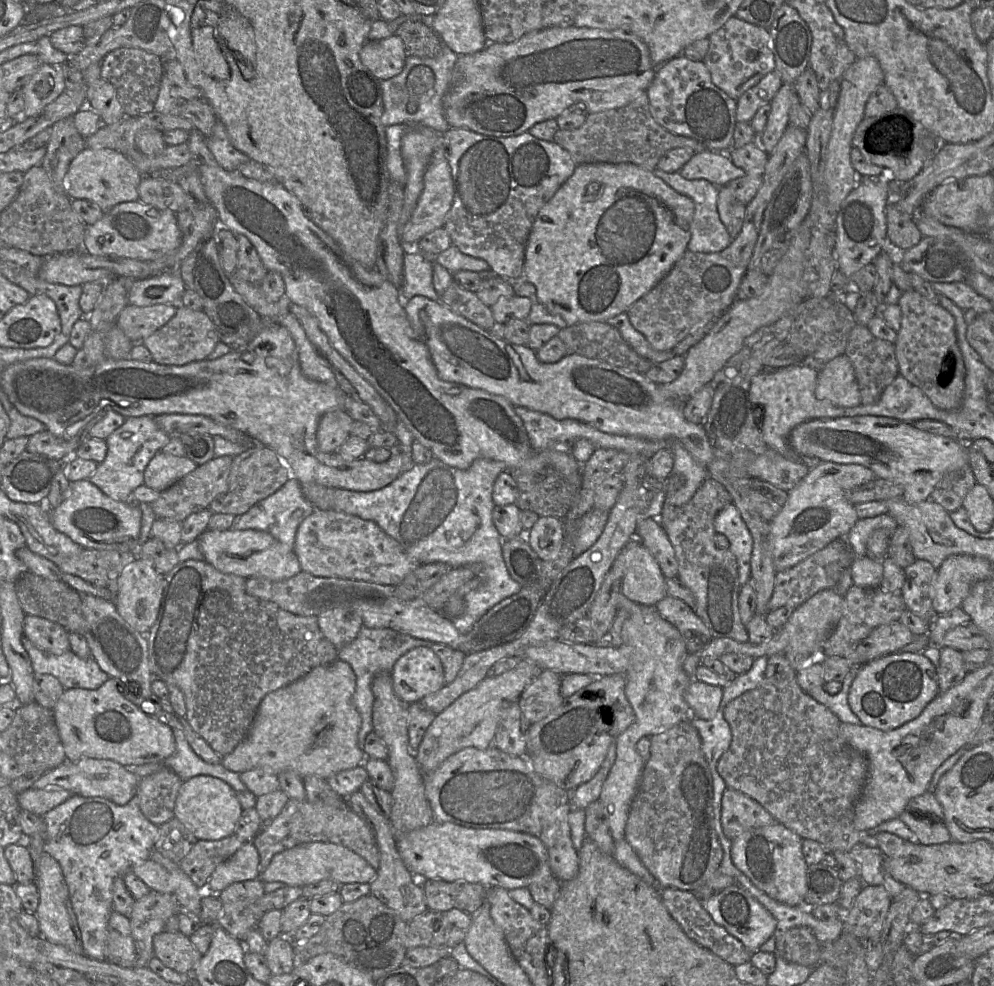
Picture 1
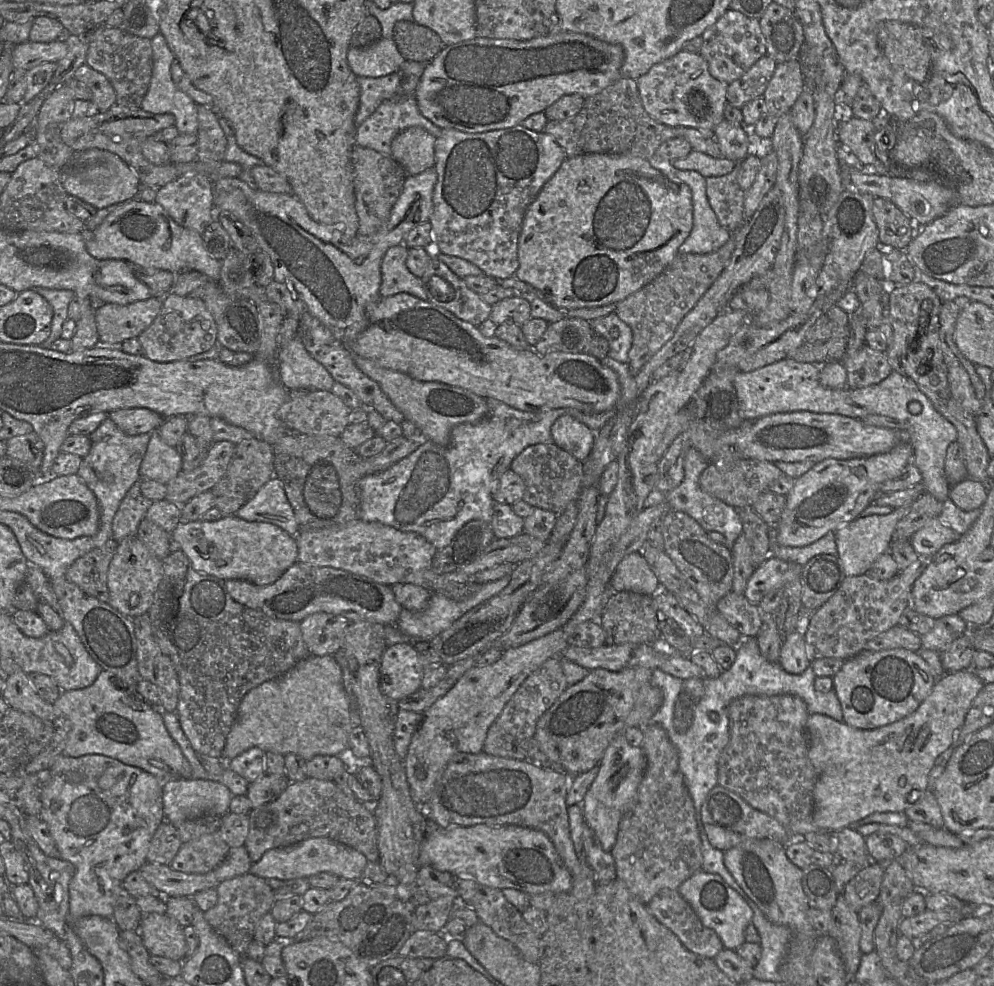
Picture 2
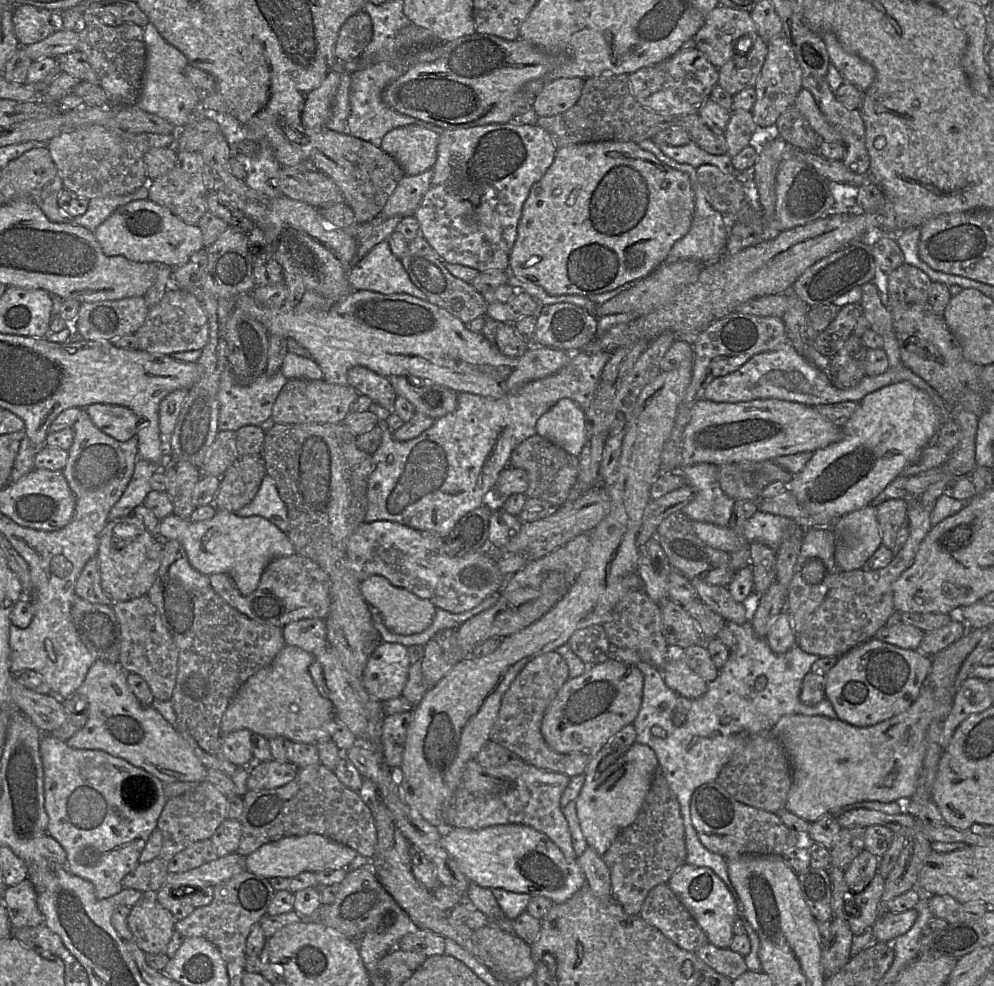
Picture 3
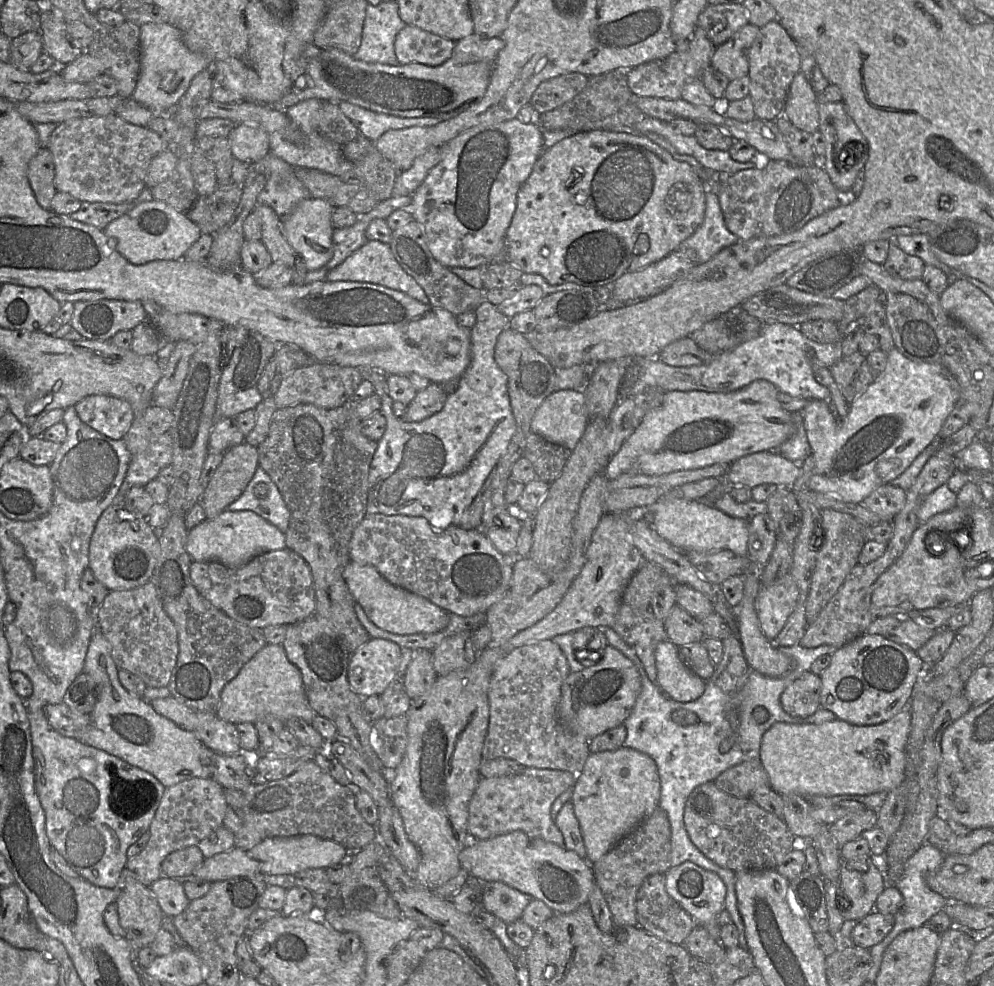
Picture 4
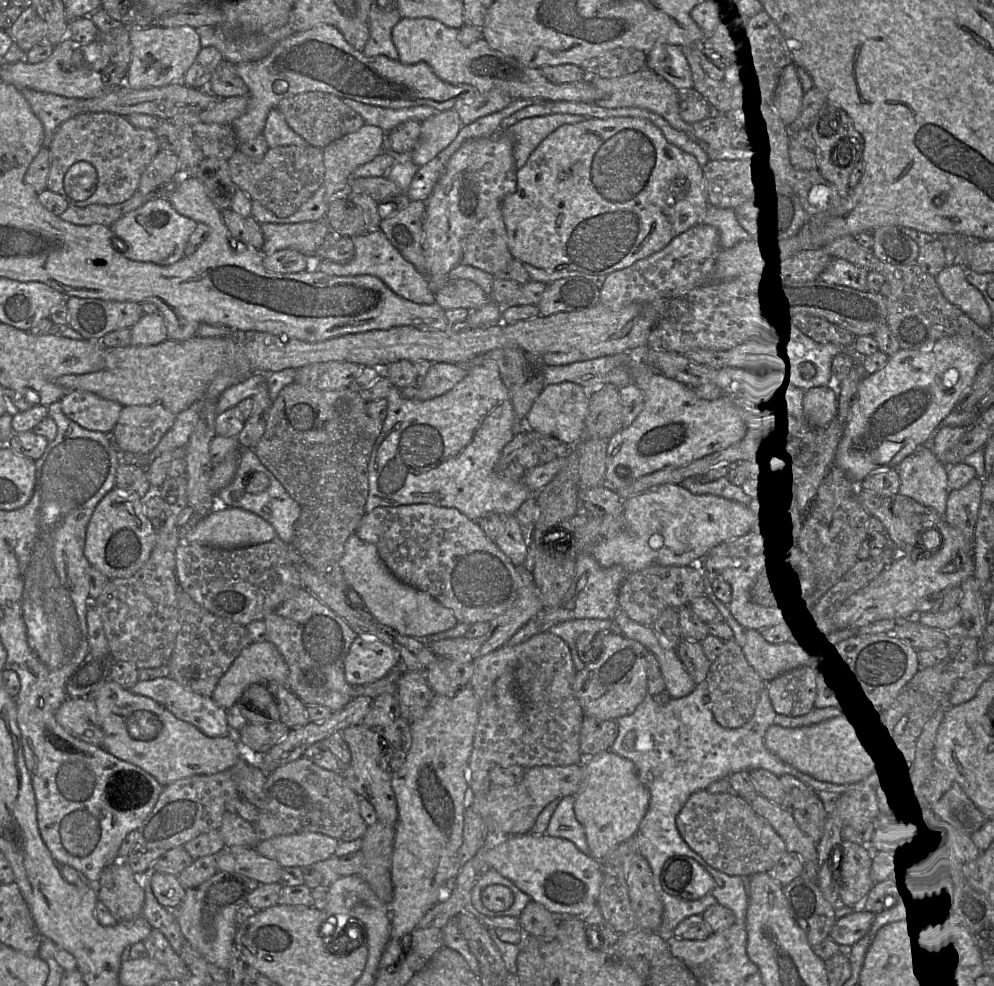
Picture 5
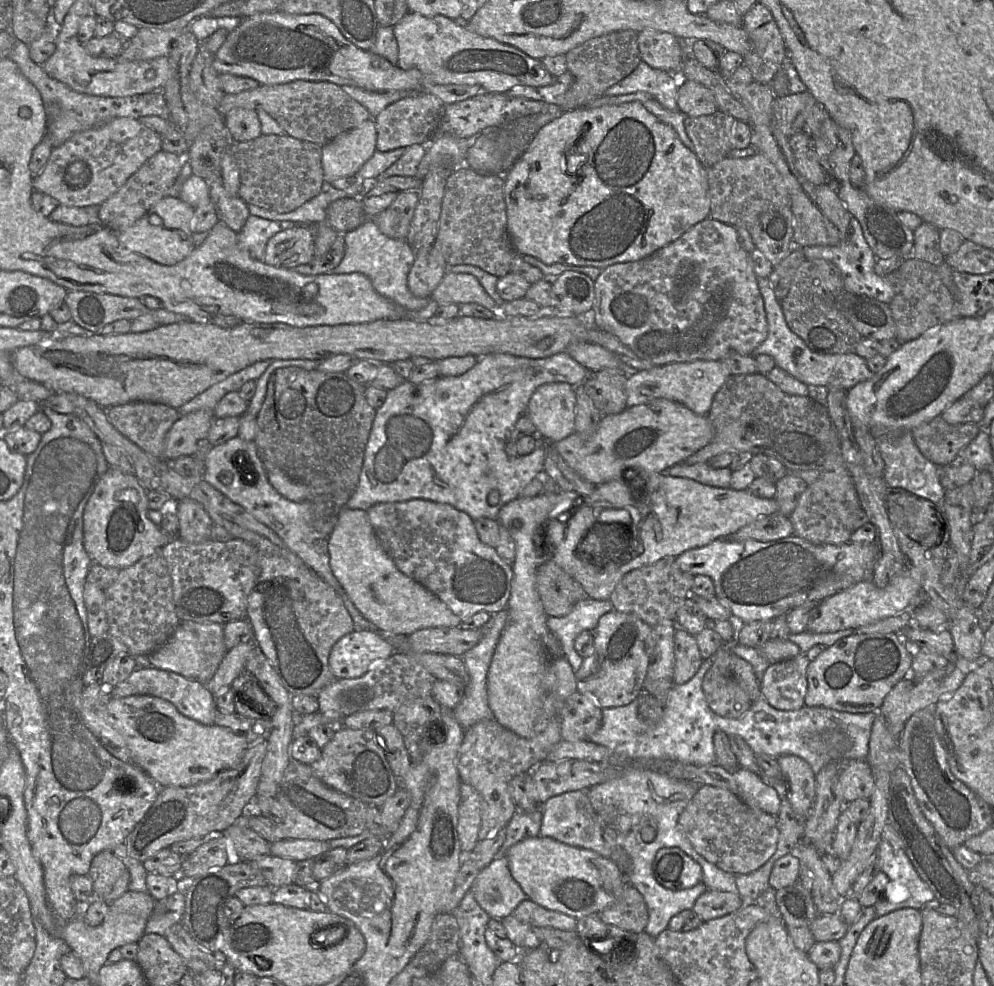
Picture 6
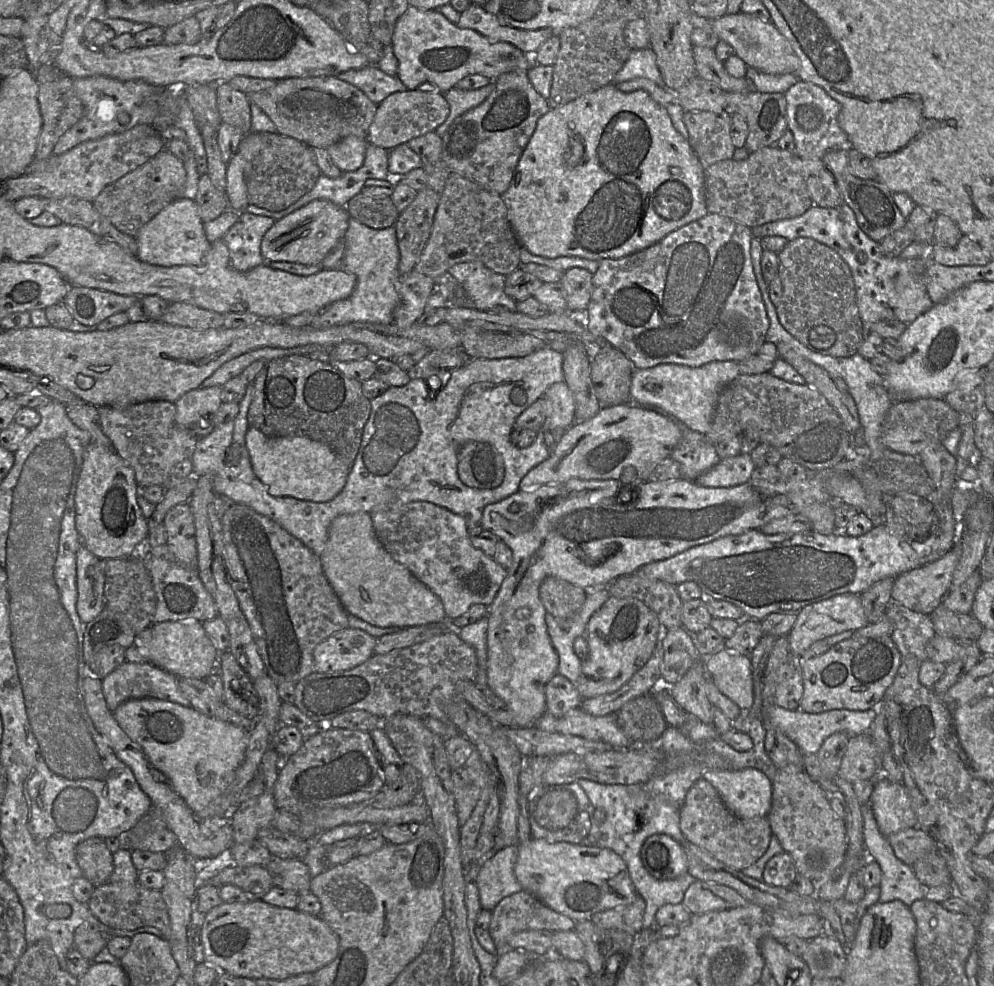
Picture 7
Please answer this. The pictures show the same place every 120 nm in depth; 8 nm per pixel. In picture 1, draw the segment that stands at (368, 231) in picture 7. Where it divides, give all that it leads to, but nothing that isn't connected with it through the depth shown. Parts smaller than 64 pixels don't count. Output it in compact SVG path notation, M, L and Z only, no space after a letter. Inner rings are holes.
M415 245L406 248L403 258L403 280L399 288L403 301L421 295L440 303L433 286L432 264L433 261L416 250Z

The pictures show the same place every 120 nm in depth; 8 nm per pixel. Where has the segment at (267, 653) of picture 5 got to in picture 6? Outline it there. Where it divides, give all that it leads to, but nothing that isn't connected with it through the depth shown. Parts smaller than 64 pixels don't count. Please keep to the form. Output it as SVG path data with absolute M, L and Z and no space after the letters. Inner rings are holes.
M255 639L229 649L223 657L213 678L206 687L216 698L231 688L233 681L243 672L246 672L245 665L250 652L257 646Z

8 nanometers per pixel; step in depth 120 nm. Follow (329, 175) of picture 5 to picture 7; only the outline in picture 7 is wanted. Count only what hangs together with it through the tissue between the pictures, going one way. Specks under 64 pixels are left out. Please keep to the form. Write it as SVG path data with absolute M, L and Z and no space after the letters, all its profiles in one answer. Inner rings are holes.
M354 135L347 136L326 148L332 162L342 172L351 172L359 169L366 155L367 138Z

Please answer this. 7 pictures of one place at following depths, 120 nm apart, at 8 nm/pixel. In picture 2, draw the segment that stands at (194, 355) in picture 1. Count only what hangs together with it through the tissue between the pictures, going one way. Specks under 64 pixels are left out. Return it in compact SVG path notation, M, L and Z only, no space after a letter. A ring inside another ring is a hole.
M169 292L162 299L162 308L153 323L138 337L144 356L156 362L174 362L207 352L217 343L217 326L202 298L181 297Z

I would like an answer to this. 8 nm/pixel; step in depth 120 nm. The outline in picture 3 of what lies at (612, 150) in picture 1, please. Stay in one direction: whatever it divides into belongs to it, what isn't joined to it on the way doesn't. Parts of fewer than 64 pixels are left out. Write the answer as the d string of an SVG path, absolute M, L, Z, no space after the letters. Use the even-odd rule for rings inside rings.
M627 74L601 75L584 80L581 95L571 108L555 116L538 117L536 124L550 135L557 149L607 140L638 144L664 129L680 128L704 151L713 155L727 153L724 132L709 125L700 115L662 115L642 106L632 93Z

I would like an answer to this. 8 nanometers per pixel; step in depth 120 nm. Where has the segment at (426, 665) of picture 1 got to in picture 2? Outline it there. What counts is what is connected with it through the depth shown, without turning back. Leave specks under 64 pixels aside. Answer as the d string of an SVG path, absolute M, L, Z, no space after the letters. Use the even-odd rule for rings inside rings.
M410 643L387 646L380 665L380 690L399 701L421 689L423 666Z

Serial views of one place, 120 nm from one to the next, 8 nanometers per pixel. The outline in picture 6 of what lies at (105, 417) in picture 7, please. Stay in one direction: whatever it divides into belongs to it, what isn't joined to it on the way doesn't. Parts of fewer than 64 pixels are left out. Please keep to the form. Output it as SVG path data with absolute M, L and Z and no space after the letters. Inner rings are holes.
M130 402L105 409L120 434L143 451L164 459L166 434L180 416L177 409L152 402Z

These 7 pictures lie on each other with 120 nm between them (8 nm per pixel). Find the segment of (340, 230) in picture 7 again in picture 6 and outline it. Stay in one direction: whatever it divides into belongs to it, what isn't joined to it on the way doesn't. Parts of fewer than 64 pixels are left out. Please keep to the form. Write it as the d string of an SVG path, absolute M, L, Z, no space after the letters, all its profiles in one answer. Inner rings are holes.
M295 225L272 236L267 244L264 262L268 265L292 269L309 263L315 257L314 229Z

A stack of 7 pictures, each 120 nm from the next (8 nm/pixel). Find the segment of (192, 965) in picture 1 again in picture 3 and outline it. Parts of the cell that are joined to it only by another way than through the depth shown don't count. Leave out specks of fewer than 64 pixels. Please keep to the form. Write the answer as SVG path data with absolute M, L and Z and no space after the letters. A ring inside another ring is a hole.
M144 894L142 899L131 907L127 924L138 947L145 953L165 954L167 946L175 931L176 920L172 913L163 908L154 895Z

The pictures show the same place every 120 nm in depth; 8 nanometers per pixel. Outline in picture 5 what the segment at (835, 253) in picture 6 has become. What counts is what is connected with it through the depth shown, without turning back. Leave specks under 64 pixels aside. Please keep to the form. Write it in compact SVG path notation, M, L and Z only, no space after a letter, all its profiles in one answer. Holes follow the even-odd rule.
M833 258L821 274L820 280L828 284L867 291L868 274L869 271L863 267L856 266L842 258Z

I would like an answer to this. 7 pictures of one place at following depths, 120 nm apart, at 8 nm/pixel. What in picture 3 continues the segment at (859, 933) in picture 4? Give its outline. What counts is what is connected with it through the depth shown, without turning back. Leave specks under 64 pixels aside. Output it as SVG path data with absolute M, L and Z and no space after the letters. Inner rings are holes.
M915 909L902 913L886 911L880 914L870 930L874 942L890 942L905 934L913 926L916 919Z

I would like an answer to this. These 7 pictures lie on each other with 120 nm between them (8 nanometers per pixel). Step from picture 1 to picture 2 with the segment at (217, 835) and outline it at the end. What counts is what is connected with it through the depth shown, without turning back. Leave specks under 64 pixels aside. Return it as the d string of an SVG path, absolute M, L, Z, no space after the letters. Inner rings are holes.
M171 779L162 783L164 819L173 825L204 814L224 816L233 798L222 783L207 779Z

